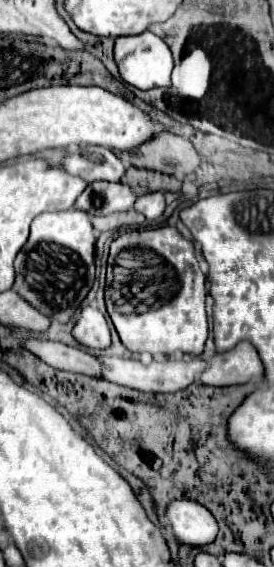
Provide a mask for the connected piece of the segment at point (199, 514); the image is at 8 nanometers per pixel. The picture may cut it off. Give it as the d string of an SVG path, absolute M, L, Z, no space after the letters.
M173 499L165 515L173 525L173 533L185 545L207 545L217 537L217 521L199 501Z

